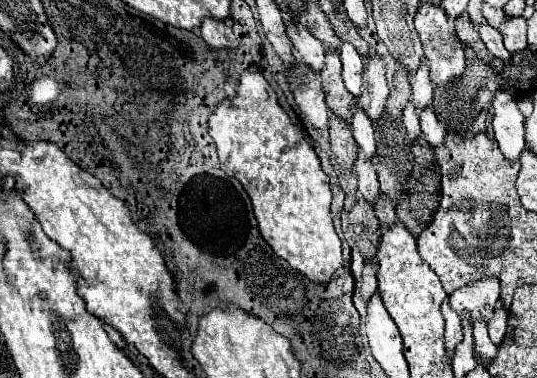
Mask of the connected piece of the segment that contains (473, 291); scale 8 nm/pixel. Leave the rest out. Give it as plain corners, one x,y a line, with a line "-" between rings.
490,277
452,293
450,307
460,317
468,315
472,325
476,323
476,317
484,317
484,323
488,323
494,317
494,303
498,299
500,299
500,283
494,277

